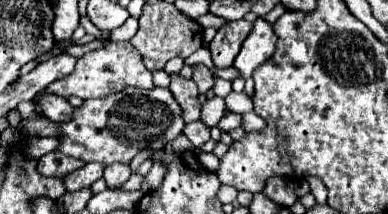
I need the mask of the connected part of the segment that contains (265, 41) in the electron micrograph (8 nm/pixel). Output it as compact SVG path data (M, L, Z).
M258 18L254 22L252 34L244 40L242 50L234 60L234 68L240 72L242 78L250 78L252 72L274 54L274 46L276 38L272 24L268 24L264 18Z

